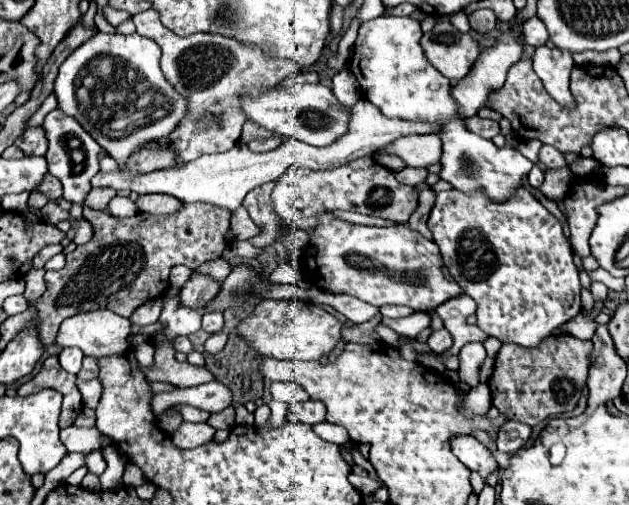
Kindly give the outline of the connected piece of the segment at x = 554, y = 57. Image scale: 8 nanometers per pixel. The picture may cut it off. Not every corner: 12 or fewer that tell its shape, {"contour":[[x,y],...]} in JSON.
{"contour":[[535,49],[533,69],[563,107],[573,105],[573,57],[563,49]]}

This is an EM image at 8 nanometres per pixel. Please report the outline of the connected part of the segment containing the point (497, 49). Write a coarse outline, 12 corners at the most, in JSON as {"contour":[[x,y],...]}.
{"contour":[[521,25],[495,33],[469,75],[451,87],[461,119],[503,87],[521,59]]}

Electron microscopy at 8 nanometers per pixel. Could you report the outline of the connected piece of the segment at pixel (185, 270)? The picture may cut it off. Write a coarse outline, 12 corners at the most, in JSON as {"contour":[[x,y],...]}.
{"contour":[[185,265],[171,269],[169,281],[183,285],[189,281],[191,271]]}

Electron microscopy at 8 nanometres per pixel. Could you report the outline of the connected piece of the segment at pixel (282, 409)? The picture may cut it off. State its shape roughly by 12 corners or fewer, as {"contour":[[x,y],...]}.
{"contour":[[271,401],[271,423],[279,427],[287,423],[289,405]]}

